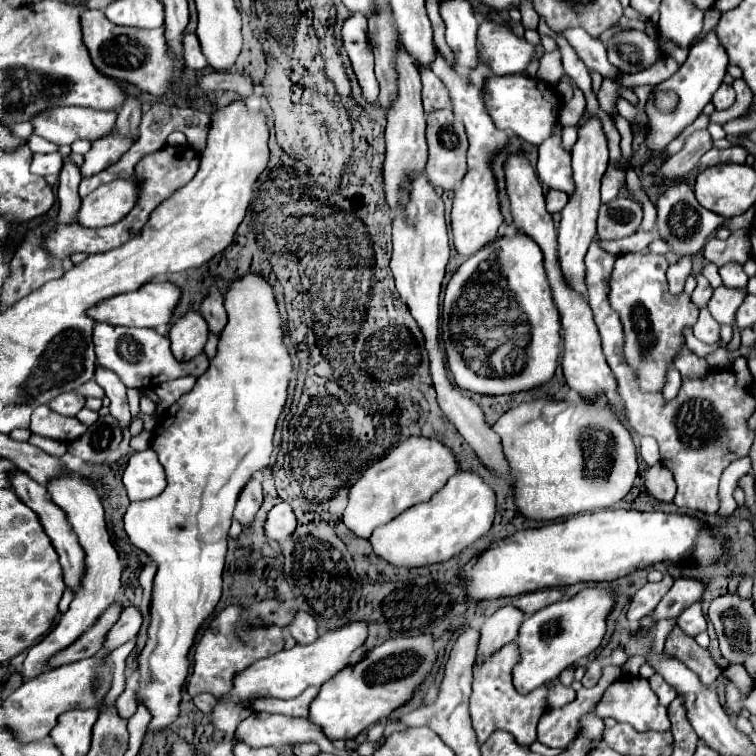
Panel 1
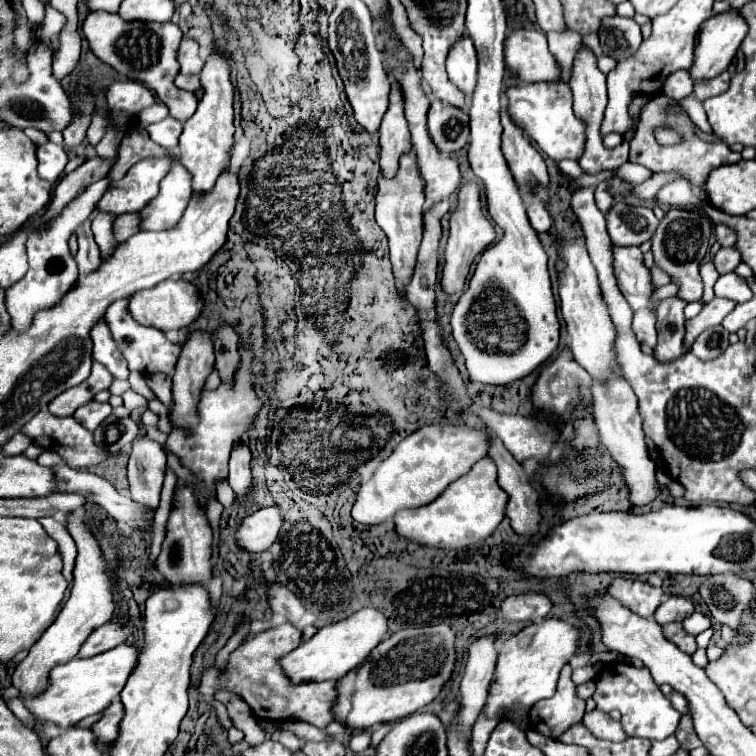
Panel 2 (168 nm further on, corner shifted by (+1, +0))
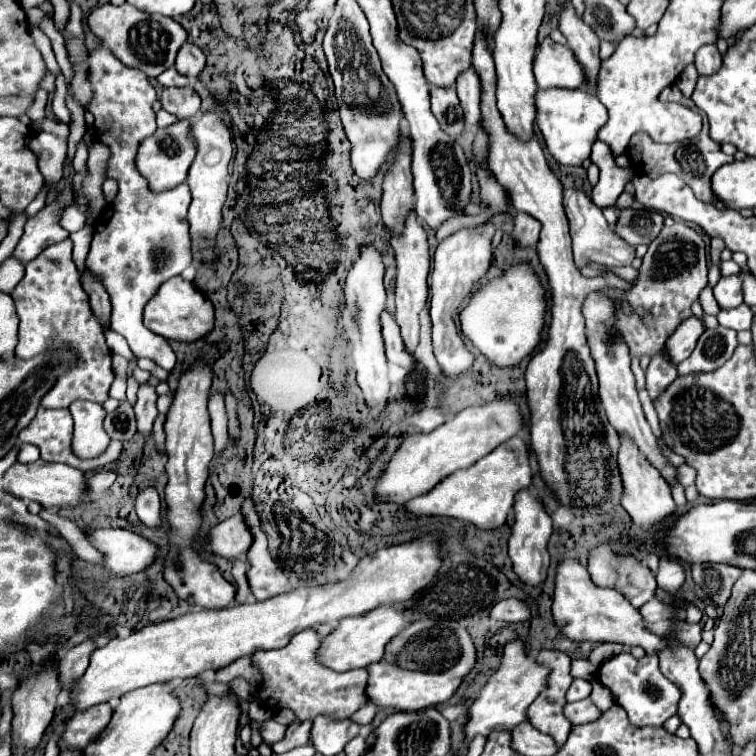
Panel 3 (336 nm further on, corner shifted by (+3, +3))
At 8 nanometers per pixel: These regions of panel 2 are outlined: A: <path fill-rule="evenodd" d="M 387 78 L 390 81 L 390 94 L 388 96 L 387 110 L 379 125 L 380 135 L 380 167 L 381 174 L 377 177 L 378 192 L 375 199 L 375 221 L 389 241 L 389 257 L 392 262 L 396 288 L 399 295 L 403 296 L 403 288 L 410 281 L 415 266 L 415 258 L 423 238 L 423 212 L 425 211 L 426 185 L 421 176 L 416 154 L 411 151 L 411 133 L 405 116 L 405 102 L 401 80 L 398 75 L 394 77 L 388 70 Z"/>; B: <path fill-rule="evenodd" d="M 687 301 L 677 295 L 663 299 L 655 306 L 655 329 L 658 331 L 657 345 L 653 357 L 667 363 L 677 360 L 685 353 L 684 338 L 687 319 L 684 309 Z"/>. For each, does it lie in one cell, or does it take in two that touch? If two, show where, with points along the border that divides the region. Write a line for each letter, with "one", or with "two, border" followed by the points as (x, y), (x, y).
A: two, border (410, 150), (399, 158), (397, 169), (392, 176), (388, 177), (381, 174)
B: one

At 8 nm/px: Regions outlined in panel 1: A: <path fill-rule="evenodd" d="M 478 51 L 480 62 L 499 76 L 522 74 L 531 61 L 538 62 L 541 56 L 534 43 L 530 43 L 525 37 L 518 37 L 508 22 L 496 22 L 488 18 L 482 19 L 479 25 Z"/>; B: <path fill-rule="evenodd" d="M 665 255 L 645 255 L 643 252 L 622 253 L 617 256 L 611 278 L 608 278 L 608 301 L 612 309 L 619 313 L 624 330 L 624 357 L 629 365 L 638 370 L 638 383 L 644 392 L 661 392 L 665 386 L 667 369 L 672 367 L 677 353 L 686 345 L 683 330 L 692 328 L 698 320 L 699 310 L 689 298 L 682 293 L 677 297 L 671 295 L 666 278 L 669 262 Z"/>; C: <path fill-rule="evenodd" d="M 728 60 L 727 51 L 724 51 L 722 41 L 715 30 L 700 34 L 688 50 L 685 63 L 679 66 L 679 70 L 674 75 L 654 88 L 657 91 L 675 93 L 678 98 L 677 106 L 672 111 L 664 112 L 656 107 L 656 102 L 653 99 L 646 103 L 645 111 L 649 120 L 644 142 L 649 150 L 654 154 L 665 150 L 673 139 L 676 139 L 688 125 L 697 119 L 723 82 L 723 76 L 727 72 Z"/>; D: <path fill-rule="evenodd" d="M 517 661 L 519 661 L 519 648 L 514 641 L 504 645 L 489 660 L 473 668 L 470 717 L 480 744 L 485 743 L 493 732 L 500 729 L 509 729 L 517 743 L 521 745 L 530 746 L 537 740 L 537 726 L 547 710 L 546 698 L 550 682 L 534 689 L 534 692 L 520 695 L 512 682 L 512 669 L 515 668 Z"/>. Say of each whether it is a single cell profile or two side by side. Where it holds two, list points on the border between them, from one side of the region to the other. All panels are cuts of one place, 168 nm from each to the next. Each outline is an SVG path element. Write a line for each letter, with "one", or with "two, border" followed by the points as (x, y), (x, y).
A: one
B: one
C: one
D: one

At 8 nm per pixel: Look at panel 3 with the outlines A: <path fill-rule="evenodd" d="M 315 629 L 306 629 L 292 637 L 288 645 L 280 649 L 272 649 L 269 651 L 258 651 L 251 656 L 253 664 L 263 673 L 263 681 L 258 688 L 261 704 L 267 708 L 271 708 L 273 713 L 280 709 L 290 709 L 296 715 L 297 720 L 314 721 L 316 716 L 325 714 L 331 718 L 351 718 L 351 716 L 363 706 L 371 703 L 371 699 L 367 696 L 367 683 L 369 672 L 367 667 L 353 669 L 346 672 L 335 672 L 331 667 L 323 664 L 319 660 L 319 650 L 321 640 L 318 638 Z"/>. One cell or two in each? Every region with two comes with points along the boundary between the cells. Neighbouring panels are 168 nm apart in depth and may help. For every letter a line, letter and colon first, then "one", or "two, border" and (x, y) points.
A: one

